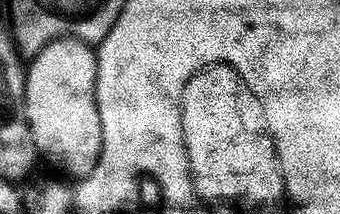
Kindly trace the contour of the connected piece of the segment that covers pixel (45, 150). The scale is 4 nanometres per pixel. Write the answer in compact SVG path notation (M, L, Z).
M75 40L51 42L31 59L24 80L22 117L28 124L28 133L36 145L37 155L53 162L60 170L73 174L76 180L85 178L100 159L102 152L102 120L96 103L96 55L91 45Z

